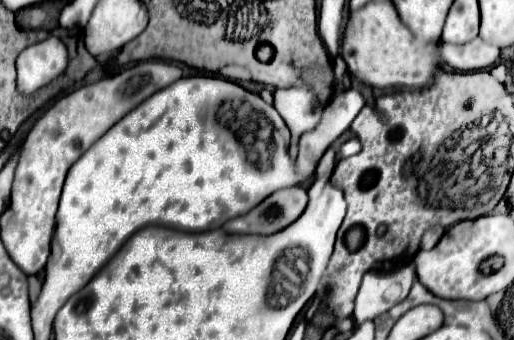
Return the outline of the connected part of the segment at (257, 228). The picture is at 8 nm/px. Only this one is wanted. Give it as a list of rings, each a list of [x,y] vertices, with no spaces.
[[[291,186],[273,192],[251,212],[227,220],[223,230],[229,234],[259,234],[269,236],[293,224],[307,206],[307,192],[301,186]]]

